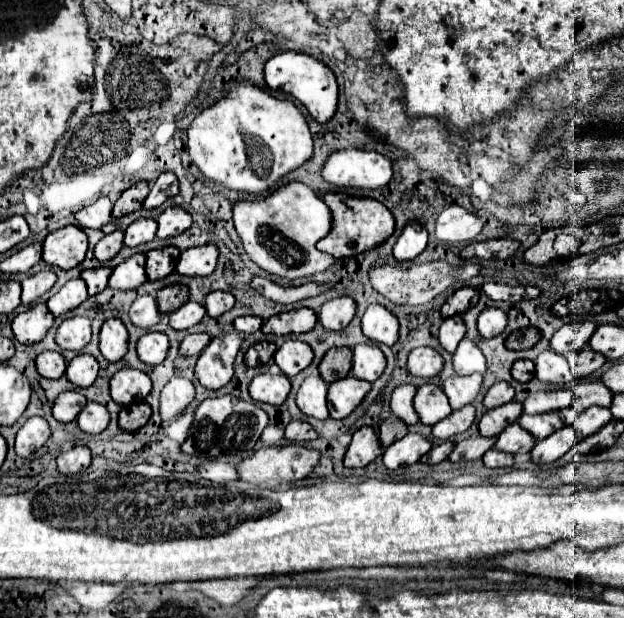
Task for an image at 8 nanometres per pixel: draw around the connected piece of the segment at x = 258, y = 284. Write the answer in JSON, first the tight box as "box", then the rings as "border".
{"box":[251,276,329,304],"border":[[[255,276],[251,282],[251,288],[257,290],[261,296],[273,300],[273,302],[279,302],[279,304],[293,304],[297,300],[303,300],[303,298],[311,298],[311,296],[317,296],[325,290],[329,290],[329,286],[325,284],[315,284],[315,282],[309,282],[309,284],[301,284],[301,286],[291,286],[291,288],[283,288],[267,278],[261,278],[261,276]]]}

